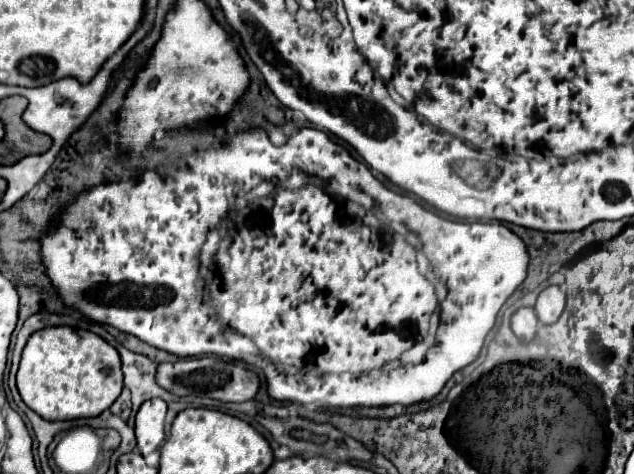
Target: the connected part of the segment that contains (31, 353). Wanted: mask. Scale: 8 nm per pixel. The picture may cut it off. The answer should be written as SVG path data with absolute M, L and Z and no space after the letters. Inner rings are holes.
M49 326L27 340L17 372L23 402L45 420L93 418L107 410L123 390L119 352L101 336L71 326Z

